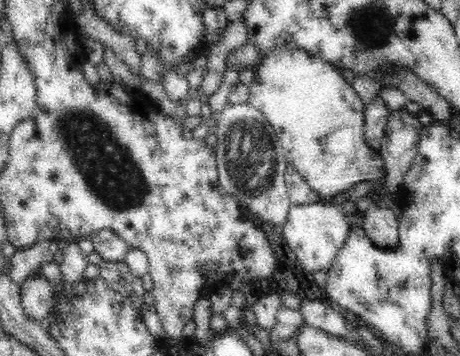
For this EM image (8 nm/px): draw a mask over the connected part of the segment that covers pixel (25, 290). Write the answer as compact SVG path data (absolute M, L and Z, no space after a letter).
M29 276L20 282L20 296L24 317L28 321L45 322L51 310L54 288L43 276Z

